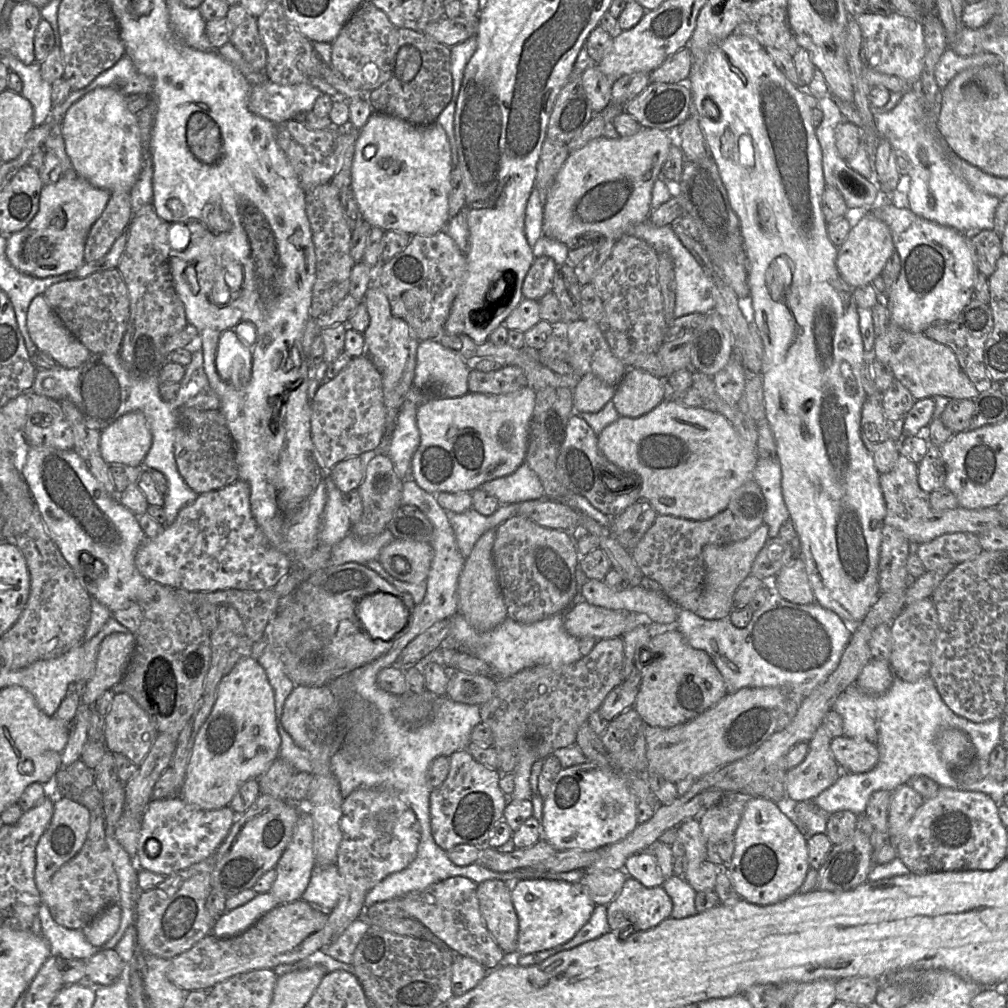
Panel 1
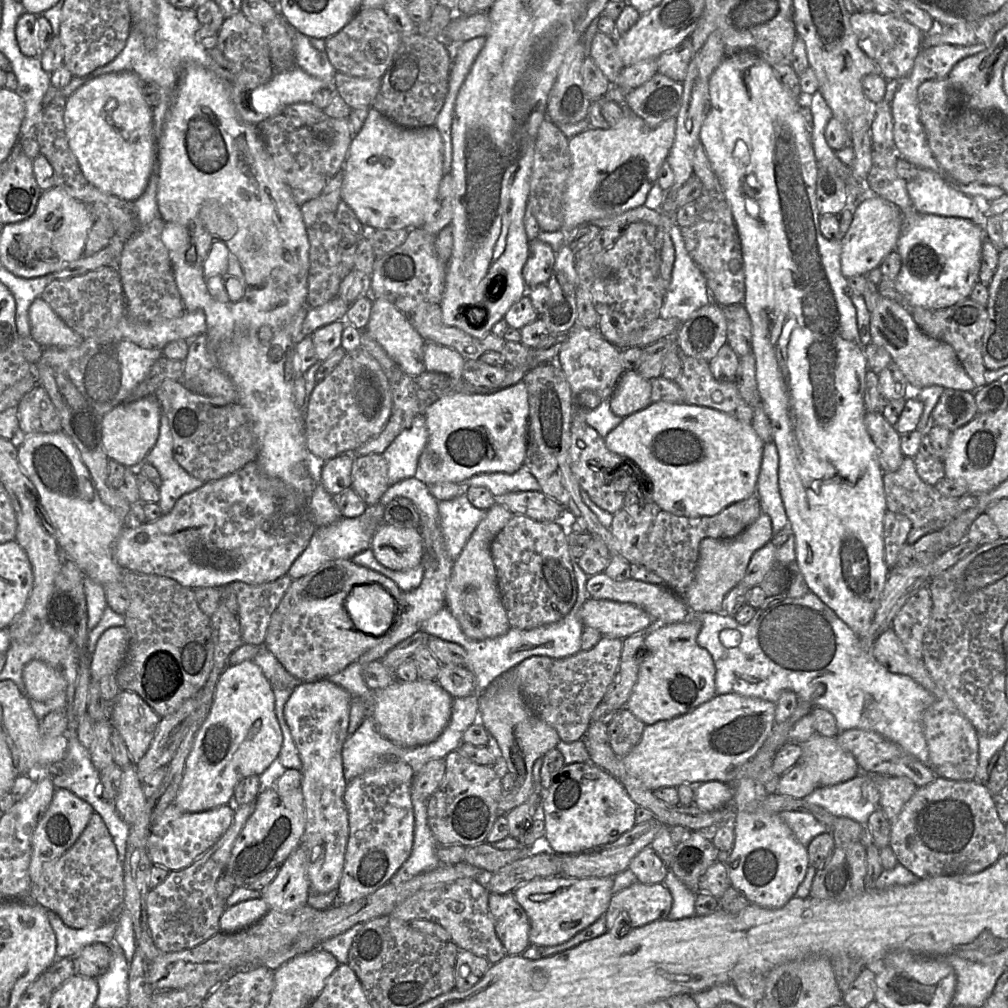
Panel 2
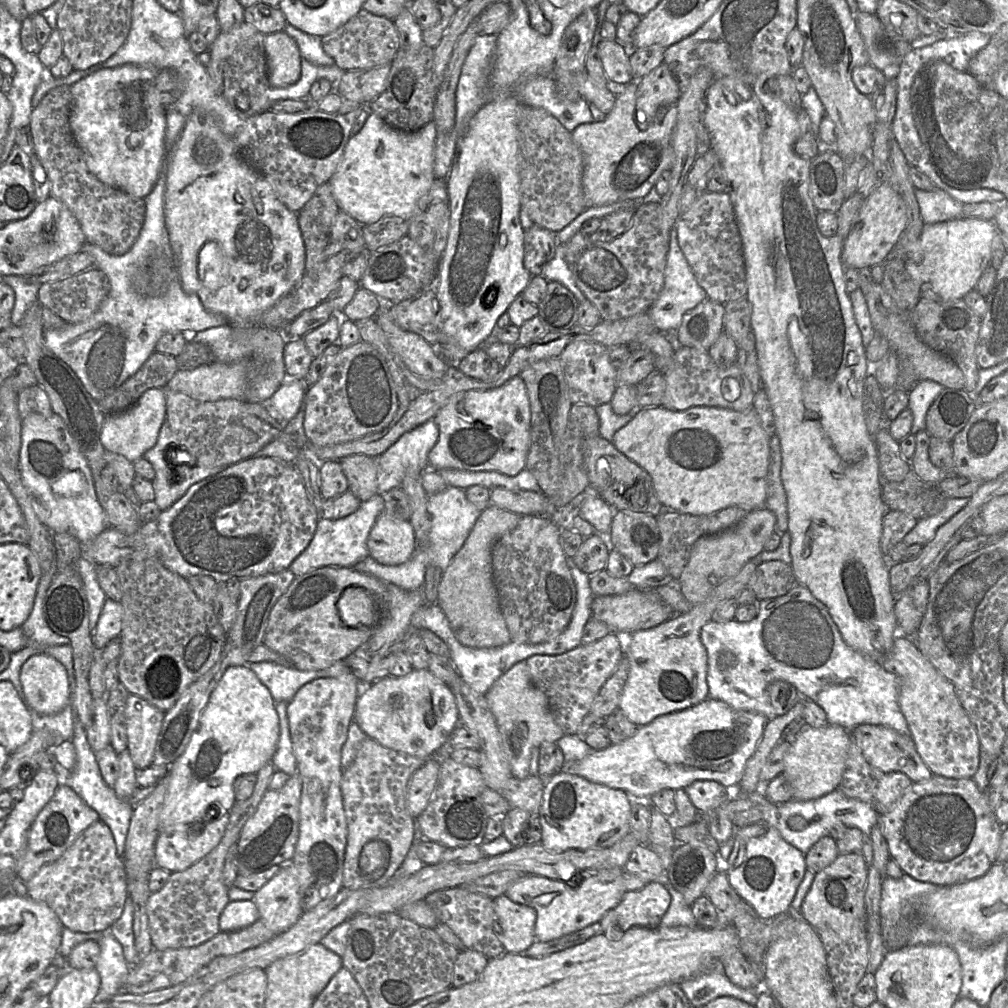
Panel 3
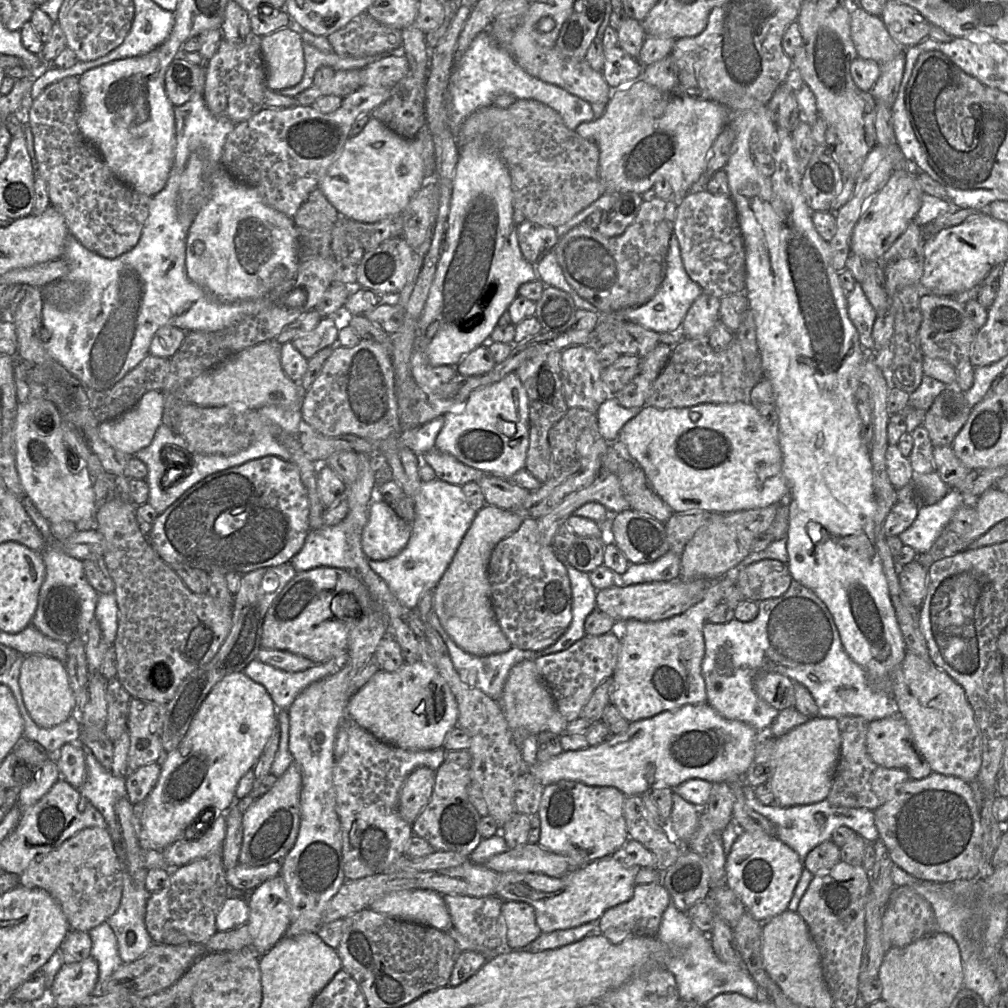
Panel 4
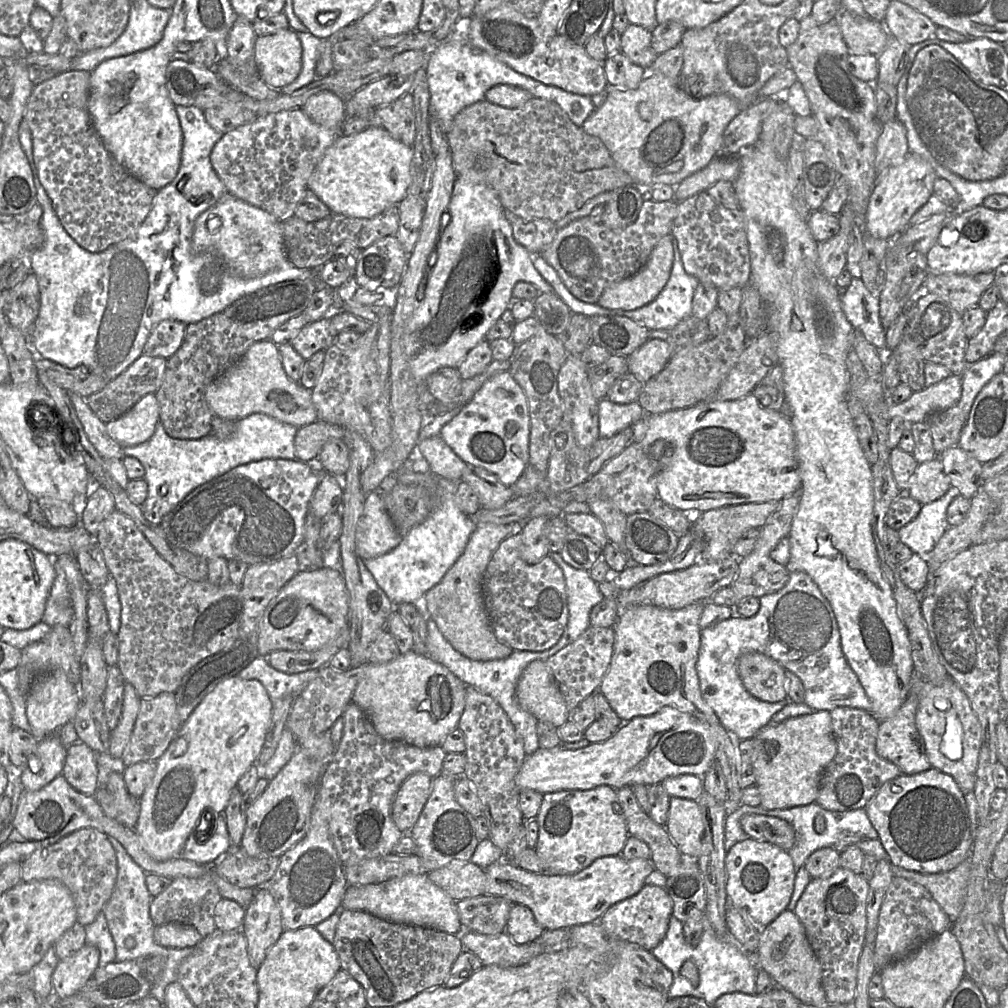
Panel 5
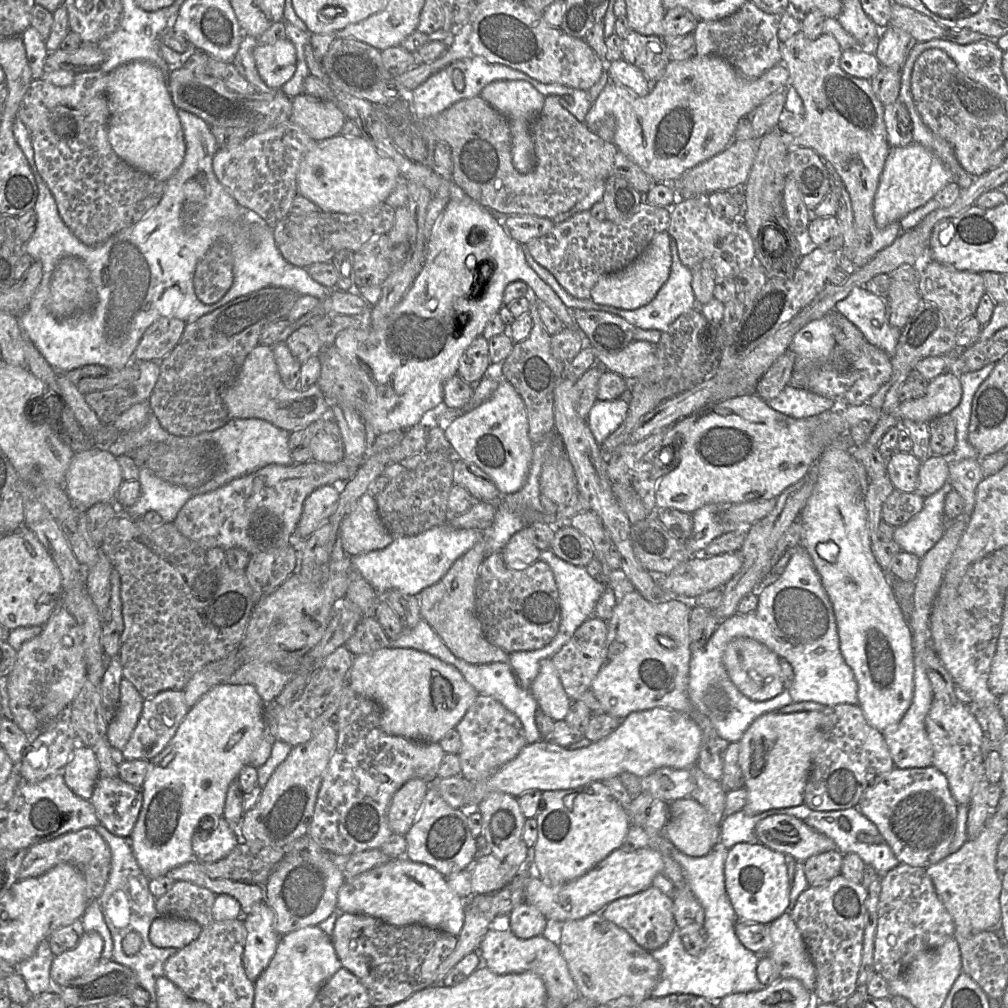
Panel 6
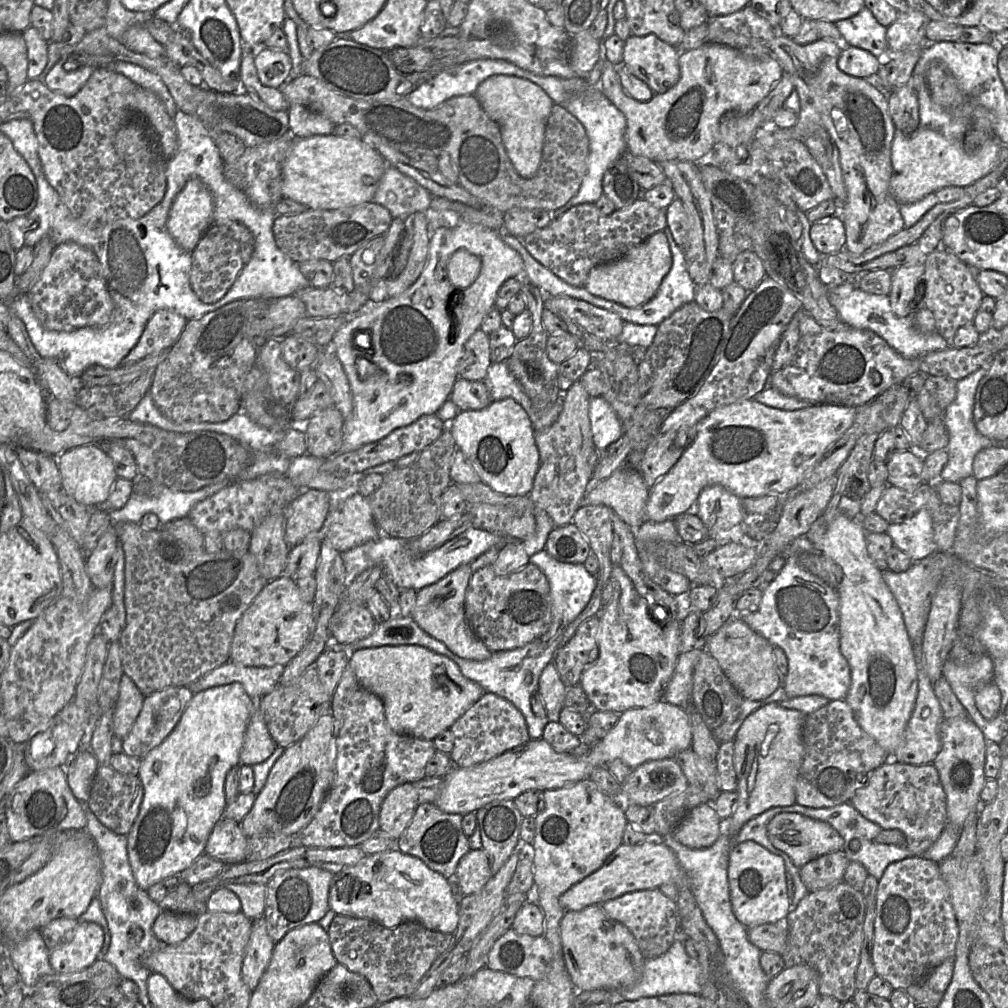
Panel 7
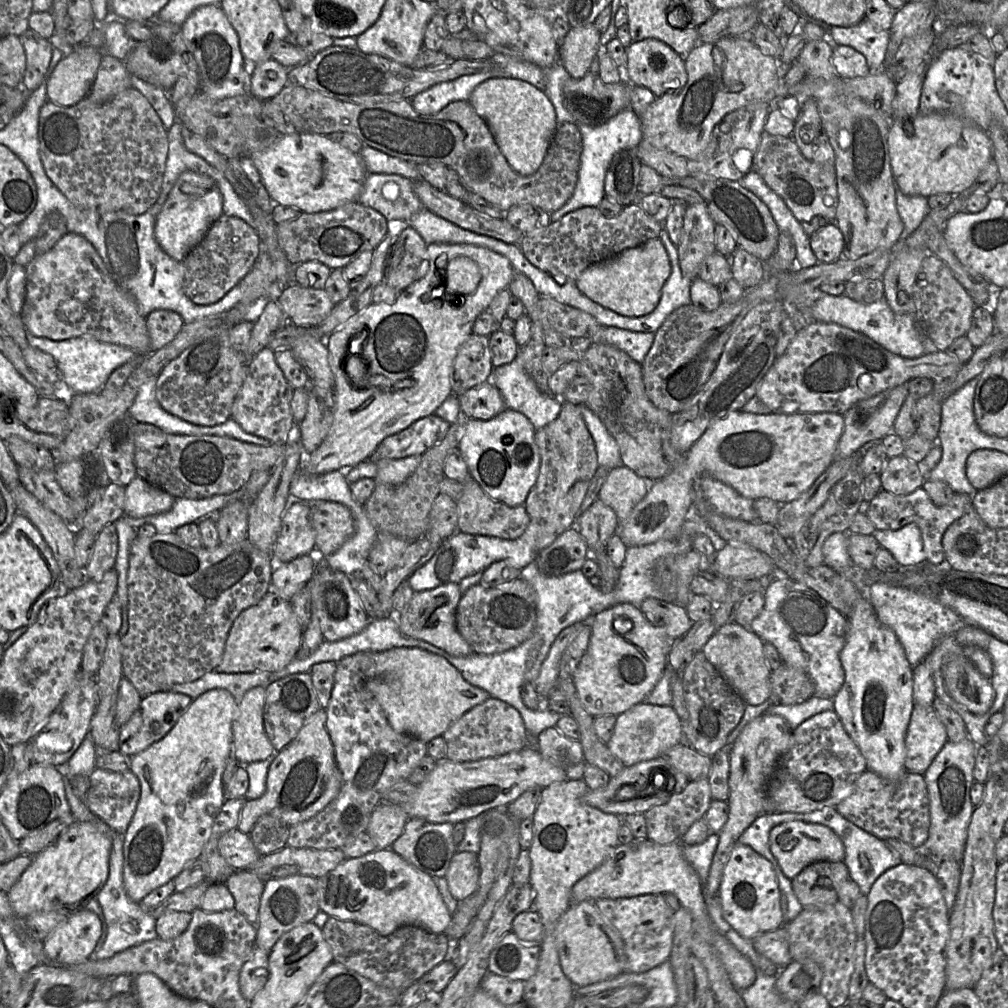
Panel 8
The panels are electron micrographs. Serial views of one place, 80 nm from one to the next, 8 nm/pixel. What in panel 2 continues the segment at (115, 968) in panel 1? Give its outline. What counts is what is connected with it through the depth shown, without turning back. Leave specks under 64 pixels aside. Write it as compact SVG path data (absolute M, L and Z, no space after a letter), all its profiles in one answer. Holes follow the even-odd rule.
M94 943L83 947L73 958L75 971L85 977L97 978L109 967L112 958L110 945Z

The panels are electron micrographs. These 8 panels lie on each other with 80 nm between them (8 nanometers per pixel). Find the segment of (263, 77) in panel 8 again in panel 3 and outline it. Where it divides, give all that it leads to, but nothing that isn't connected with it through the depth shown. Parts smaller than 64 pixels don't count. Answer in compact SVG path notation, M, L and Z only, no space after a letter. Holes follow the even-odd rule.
M286 32L265 35L264 46L270 86L295 84L301 76L301 54L296 41Z

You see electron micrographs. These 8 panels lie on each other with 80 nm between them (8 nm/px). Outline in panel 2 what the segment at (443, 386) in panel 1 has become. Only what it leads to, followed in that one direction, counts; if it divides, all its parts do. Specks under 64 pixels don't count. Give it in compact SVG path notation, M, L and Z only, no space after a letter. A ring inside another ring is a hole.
M425 342L424 363L427 372L443 373L456 380L463 378L465 359L449 347Z

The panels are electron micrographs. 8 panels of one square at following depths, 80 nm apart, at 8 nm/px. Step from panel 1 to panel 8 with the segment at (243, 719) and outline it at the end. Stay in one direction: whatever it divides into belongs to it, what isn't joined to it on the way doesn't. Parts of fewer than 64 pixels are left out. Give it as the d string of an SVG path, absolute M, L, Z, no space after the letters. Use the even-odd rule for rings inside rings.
M212 689L203 693L190 703L188 709L180 716L174 727L163 737L163 739L153 743L142 752L132 756L131 771L137 776L140 782L141 794L135 814L127 831L124 833L123 879L126 892L133 901L140 903L152 890L177 877L188 863L199 858L207 843L215 818L226 800L222 775L227 758L233 751L232 722L237 710L237 703L238 702L233 695L225 689Z

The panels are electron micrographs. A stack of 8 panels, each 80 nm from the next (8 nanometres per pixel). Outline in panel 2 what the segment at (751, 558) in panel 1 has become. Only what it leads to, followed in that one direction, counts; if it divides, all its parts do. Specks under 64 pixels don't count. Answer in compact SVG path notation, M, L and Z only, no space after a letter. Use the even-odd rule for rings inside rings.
M762 513L754 523L736 537L702 539L694 579L684 595L690 611L694 614L723 613L725 597L743 579L753 554L770 543L773 535L771 519L767 514Z

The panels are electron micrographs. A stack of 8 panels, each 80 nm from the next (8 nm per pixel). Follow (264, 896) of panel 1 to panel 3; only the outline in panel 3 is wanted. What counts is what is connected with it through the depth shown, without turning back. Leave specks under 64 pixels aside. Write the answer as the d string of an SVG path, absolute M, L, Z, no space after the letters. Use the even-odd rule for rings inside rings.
M253 900L229 901L219 918L222 932L233 932L248 927L260 919Z

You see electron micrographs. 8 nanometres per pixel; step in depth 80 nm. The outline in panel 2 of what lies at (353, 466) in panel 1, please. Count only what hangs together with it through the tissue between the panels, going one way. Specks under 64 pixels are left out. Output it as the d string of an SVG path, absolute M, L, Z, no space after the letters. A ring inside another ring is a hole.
M342 454L323 463L320 484L335 496L352 488L352 466L354 455Z

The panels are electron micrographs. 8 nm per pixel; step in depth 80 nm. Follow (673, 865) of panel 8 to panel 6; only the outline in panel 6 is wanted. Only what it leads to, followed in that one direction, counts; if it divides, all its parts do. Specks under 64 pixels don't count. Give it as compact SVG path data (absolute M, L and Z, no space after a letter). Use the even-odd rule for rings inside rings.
M648 846L635 851L619 848L583 876L561 886L545 884L532 871L526 877L524 902L534 905L552 924L552 929L567 920L582 919L590 914L601 912L609 903L630 896L652 886L654 877L663 873L664 863L661 853Z

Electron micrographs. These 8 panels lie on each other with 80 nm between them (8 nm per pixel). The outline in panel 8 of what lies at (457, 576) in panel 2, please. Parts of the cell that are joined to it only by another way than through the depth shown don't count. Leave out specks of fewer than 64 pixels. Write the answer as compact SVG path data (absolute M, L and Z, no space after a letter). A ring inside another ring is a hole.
M446 583L434 589L415 592L405 608L396 613L400 631L413 638L442 648L456 656L467 656L473 653L469 644L456 628L455 614L462 593L457 583Z

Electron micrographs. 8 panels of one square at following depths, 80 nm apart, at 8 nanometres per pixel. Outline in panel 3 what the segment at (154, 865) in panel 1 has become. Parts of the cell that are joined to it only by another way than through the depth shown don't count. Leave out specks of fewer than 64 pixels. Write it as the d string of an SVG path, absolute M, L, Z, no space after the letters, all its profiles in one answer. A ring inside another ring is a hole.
M224 812L216 818L214 817L215 813L209 813L202 818L202 821L197 821L195 824L178 824L172 832L159 832L154 848L156 866L168 870L171 873L179 872L189 868L210 853L221 841L229 822L228 812Z

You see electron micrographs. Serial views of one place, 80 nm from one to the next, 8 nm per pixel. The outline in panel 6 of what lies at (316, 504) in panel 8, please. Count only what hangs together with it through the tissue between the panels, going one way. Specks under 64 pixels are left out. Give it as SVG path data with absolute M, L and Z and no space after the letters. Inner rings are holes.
M364 494L339 528L341 543L349 556L386 548L394 536L382 523L375 496Z

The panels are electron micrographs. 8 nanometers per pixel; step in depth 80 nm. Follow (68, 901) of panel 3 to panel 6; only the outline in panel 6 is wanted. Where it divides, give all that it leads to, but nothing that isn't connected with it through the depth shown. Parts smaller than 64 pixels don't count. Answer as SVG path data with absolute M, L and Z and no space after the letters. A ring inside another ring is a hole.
M94 828L68 832L49 841L35 844L28 849L18 873L18 880L38 877L56 865L69 863L84 876L88 901L98 900L111 871L111 851L106 841Z

